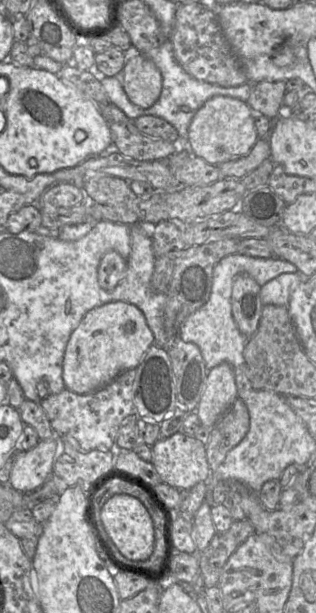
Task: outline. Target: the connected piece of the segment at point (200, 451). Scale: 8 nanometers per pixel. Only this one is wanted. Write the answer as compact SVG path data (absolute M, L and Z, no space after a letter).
M181 431L157 440L152 446L152 464L162 482L178 490L190 489L211 476L206 445Z

